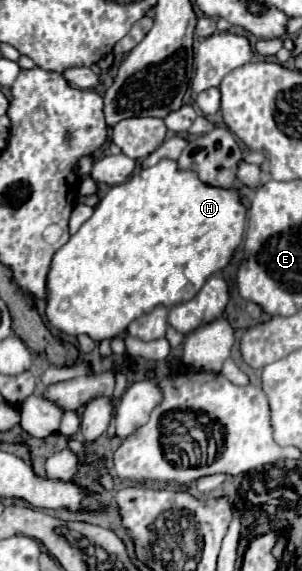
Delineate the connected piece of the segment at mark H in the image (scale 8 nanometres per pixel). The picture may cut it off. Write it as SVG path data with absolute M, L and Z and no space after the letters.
M161 160L159 164L145 168L145 170L137 170L129 180L125 180L123 184L111 186L109 192L101 198L101 202L95 206L95 214L79 228L77 234L73 234L69 238L69 242L53 256L53 264L51 264L51 272L49 272L49 280L47 280L47 320L51 322L51 326L59 328L65 334L77 336L77 334L89 334L95 342L99 342L101 338L113 338L113 336L123 336L129 322L139 318L141 314L151 312L155 306L163 304L163 306L173 306L173 304L181 304L191 300L191 296L195 296L195 292L199 292L199 288L205 284L205 280L225 268L229 264L229 260L233 258L233 252L237 250L237 246L243 240L243 232L245 232L245 224L247 224L247 208L241 202L241 194L237 188L217 188L217 186L207 186L205 182L199 180L197 172L193 170L181 170L177 166L175 160Z

